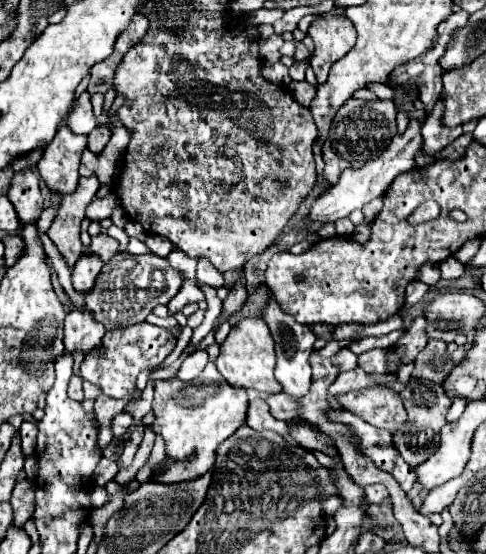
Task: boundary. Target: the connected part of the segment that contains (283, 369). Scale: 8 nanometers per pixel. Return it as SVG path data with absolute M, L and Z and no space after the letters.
M270 296L270 302L264 312L264 322L268 324L274 340L276 340L276 380L282 384L284 392L290 396L304 396L308 394L312 384L312 369L309 363L310 352L314 348L314 342L318 336L304 324L298 324L292 316L284 314L282 308L276 304L274 296Z

